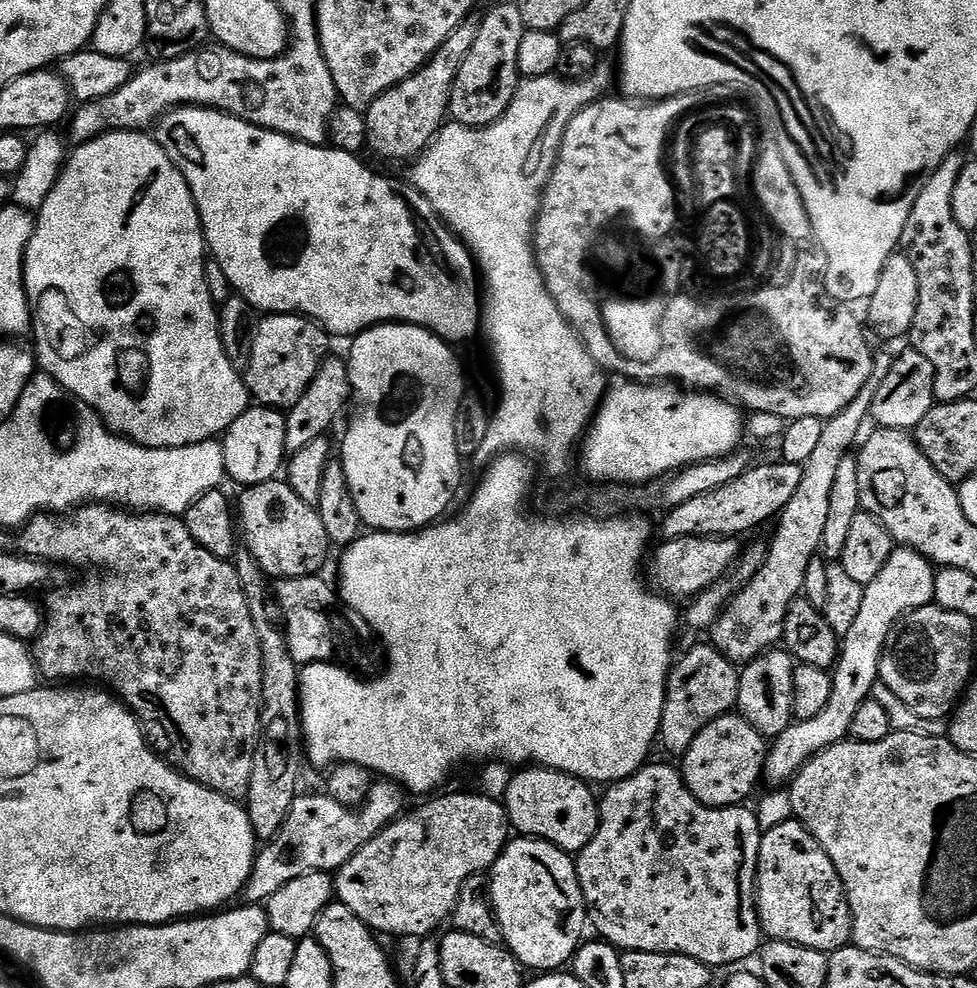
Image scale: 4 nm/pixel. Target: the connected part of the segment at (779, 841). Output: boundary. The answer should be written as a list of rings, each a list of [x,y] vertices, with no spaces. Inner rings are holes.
[[[793,818],[782,822],[782,826],[774,826],[767,829],[760,837],[760,853],[758,854],[758,862],[756,863],[756,917],[760,919],[760,926],[765,937],[774,940],[785,940],[791,944],[797,944],[803,948],[813,948],[825,954],[831,954],[840,948],[849,947],[852,938],[852,911],[848,905],[848,899],[844,893],[844,884],[840,881],[838,870],[834,870],[834,862],[830,862],[830,858],[826,854],[826,850],[822,850],[822,846],[815,840],[811,834],[804,829],[804,825],[799,820]]]

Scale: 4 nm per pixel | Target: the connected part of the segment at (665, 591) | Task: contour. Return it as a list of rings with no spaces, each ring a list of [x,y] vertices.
[[[679,536],[673,540],[665,539],[663,543],[655,545],[656,553],[654,548],[646,564],[646,576],[657,593],[676,602],[695,598],[721,583],[742,555],[741,541],[727,536]]]

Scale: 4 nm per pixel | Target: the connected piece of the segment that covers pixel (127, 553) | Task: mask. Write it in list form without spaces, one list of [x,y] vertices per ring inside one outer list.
[[[85,504],[67,514],[36,514],[19,529],[15,547],[25,556],[47,562],[49,565],[69,564],[76,568],[97,568],[100,573],[89,578],[85,584],[77,588],[60,588],[42,600],[44,628],[34,641],[34,659],[37,673],[48,682],[76,682],[92,680],[97,685],[107,686],[129,708],[141,725],[161,724],[165,728],[164,736],[148,736],[148,744],[156,755],[167,760],[181,776],[188,776],[204,788],[221,792],[237,802],[243,801],[250,790],[250,770],[254,770],[254,754],[260,734],[260,703],[262,702],[262,646],[258,646],[258,630],[254,626],[254,618],[250,614],[250,606],[246,602],[246,594],[242,590],[242,582],[238,582],[236,565],[232,560],[223,560],[210,550],[198,546],[186,530],[183,519],[168,516],[164,512],[145,512],[133,514],[121,510],[111,504]]]

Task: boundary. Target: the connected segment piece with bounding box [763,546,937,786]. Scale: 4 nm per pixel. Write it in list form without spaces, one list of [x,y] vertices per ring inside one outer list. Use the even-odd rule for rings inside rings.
[[[900,546],[892,551],[886,566],[882,566],[882,571],[878,573],[878,578],[874,578],[874,582],[864,585],[865,598],[862,599],[862,606],[859,607],[858,618],[855,619],[851,629],[842,638],[840,655],[832,672],[830,702],[826,702],[826,710],[822,710],[822,714],[817,714],[815,718],[796,720],[786,731],[771,741],[768,749],[768,759],[764,762],[763,779],[765,781],[769,780],[772,786],[787,785],[792,777],[799,772],[800,767],[810,758],[819,754],[823,748],[829,748],[840,743],[841,740],[849,739],[848,731],[850,730],[850,722],[854,719],[854,714],[862,706],[862,702],[869,700],[874,686],[880,680],[880,655],[884,652],[888,635],[896,627],[896,623],[904,619],[908,613],[935,601],[934,582],[936,581],[936,573],[937,569],[931,560],[926,559],[922,554],[918,554],[912,548]]]

